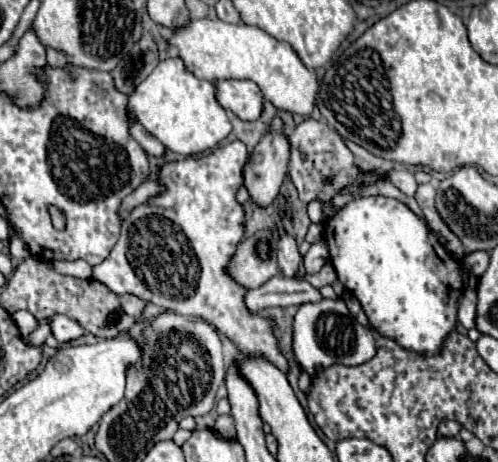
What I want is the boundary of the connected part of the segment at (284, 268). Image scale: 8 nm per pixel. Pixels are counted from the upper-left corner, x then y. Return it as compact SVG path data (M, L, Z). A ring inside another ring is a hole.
M282 236L278 242L278 266L282 276L294 278L298 274L298 266L302 264L302 256L298 252L298 244L290 236Z

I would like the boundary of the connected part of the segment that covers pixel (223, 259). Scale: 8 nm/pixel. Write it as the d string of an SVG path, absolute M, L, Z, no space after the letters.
M230 142L210 156L186 158L182 162L168 162L162 166L160 182L166 186L166 192L154 200L148 200L142 206L136 206L132 212L122 218L122 232L112 248L110 256L94 266L94 278L106 284L116 294L134 294L156 306L178 312L182 316L194 316L204 322L210 322L220 334L230 338L242 358L264 358L272 362L284 374L290 372L288 358L280 350L280 342L274 336L274 318L264 318L258 314L250 314L246 306L242 306L242 298L246 294L244 286L238 286L234 278L228 274L230 258L238 248L238 242L244 234L244 210L236 202L236 192L242 186L242 168L248 160L246 146L242 142Z

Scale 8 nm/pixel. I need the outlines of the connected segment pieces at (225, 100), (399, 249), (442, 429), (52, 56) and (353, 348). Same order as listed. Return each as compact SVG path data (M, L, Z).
M218 80L216 100L224 110L232 110L242 120L256 120L262 112L262 92L250 80Z
M386 196L356 198L328 218L324 224L324 240L338 280L358 298L378 334L396 340L406 350L426 354L436 354L440 350L442 342L456 324L458 298L464 288L462 266L440 246L436 234L420 218L416 218L410 208Z
M442 420L438 426L438 434L442 436L458 436L462 430L462 424L456 420Z
M46 48L46 52L48 52L48 64L52 68L68 68L70 66L70 62L66 60L66 56L62 52L56 52L52 48Z
M322 298L316 304L302 304L298 308L292 324L292 342L298 364L310 376L318 374L318 370L324 370L332 364L360 366L370 358L374 358L378 350L374 334L348 312L344 300L328 300L328 298Z

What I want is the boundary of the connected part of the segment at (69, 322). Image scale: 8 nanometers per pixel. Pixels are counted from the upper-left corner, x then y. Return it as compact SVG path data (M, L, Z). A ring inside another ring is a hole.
M62 314L52 316L50 328L52 328L52 336L54 336L60 344L70 342L70 340L76 340L76 338L80 338L80 336L84 334L84 330L82 330L82 326L80 326L78 322L74 322L72 318L62 316Z

